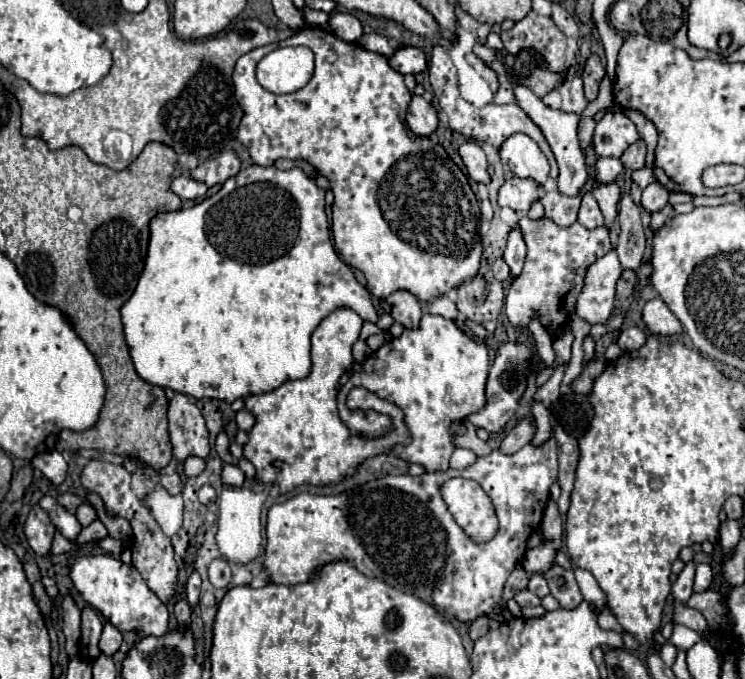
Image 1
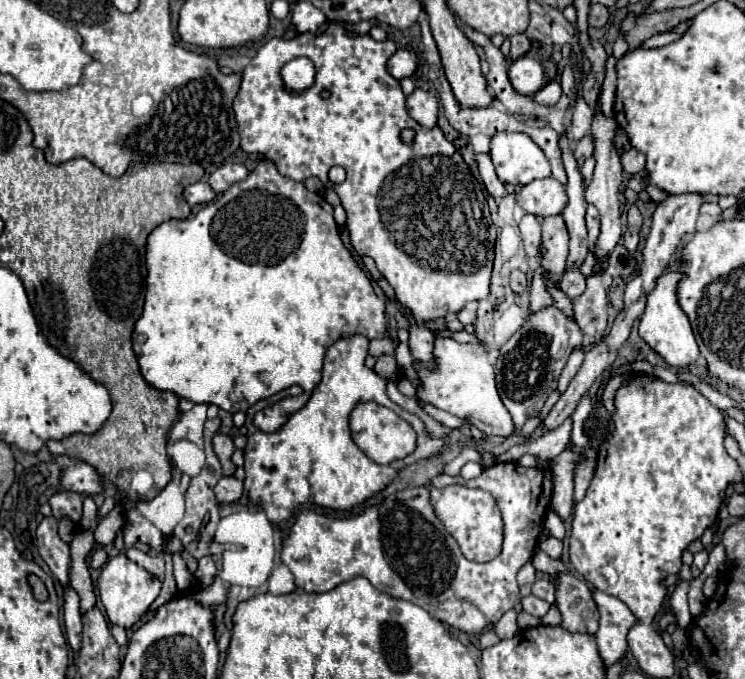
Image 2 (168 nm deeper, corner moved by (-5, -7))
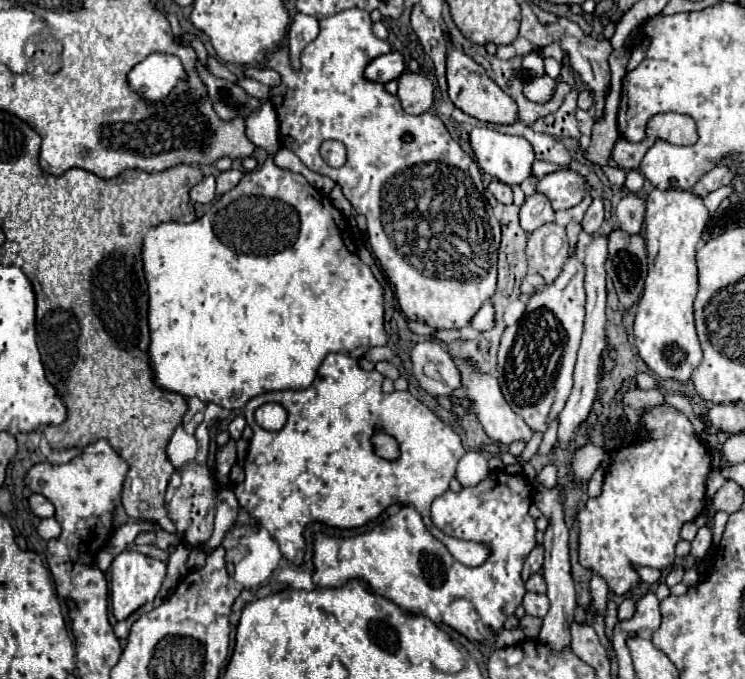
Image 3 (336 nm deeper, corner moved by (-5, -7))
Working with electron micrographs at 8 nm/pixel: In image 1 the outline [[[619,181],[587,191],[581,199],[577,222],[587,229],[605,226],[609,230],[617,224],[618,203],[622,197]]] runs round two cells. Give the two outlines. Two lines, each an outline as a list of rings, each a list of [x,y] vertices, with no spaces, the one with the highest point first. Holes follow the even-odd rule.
[[[616,181],[615,184],[603,185],[592,190],[603,214],[605,229],[608,232],[613,225],[617,224],[618,203],[623,194],[621,188],[619,181]]]
[[[587,191],[581,199],[577,222],[587,229],[604,226],[604,218],[592,191]]]

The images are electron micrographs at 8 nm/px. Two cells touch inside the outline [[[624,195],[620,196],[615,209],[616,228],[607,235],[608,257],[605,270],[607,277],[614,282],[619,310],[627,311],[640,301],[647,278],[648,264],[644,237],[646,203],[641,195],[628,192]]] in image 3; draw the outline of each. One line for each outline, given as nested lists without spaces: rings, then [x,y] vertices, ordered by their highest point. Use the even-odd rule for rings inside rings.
[[[624,193],[615,209],[616,227],[630,234],[644,232],[646,203],[641,195]]]
[[[616,227],[607,235],[607,240],[606,275],[614,282],[614,288],[616,288],[616,295],[619,300],[619,310],[627,311],[639,303],[647,278],[648,264],[644,232],[630,234]]]

